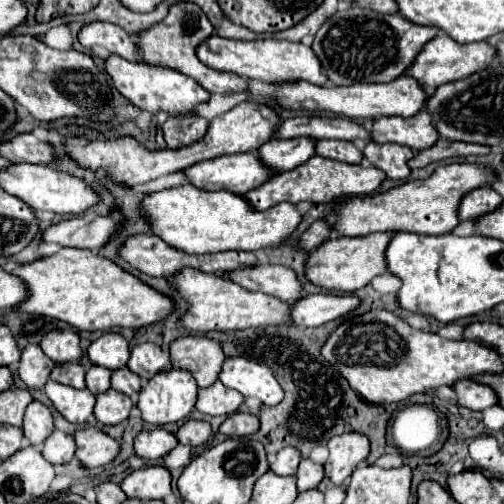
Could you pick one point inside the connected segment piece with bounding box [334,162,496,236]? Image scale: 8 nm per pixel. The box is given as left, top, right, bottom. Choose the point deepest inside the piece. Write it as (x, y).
(430, 206)

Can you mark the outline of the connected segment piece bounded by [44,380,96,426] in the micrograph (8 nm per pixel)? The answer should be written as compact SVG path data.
M48 380L44 386L44 392L52 400L54 408L72 424L84 426L88 416L94 410L94 402L96 402L94 394L90 394L86 388L76 390L66 384L58 384L58 382Z

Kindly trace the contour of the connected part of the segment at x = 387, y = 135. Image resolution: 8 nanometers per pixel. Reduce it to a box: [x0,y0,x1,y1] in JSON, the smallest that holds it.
[372,110,440,152]

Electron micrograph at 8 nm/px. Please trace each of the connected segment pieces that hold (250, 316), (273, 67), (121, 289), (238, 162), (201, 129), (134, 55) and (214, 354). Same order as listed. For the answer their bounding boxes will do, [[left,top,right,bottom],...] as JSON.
[[172,268,290,332],[196,34,328,86],[14,248,176,330],[184,154,278,196],[162,116,208,150],[78,22,142,62],[170,336,224,388]]

